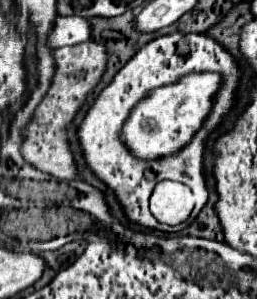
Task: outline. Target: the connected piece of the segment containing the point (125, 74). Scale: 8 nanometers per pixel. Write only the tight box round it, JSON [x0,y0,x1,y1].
[79,33,239,233]

